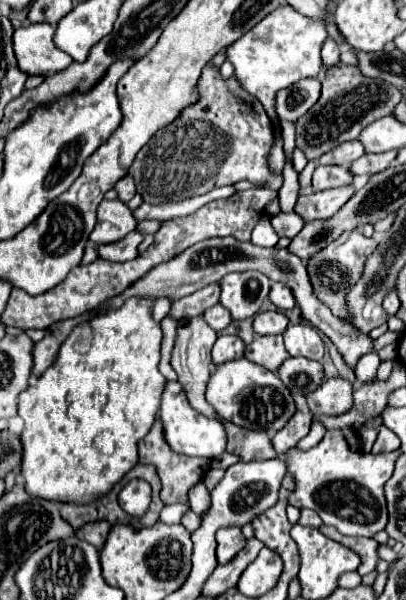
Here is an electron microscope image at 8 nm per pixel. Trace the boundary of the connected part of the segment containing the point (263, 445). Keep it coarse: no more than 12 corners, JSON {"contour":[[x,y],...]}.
{"contour":[[225,422],[227,452],[243,462],[279,456],[267,432]]}

